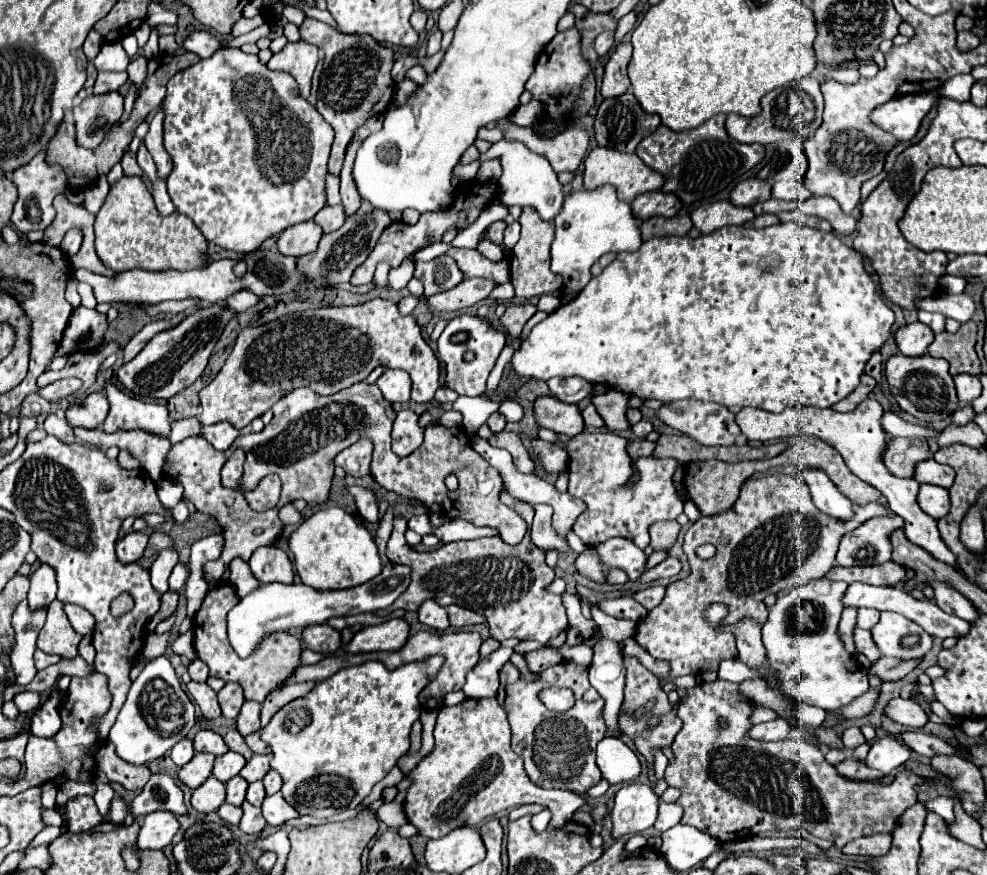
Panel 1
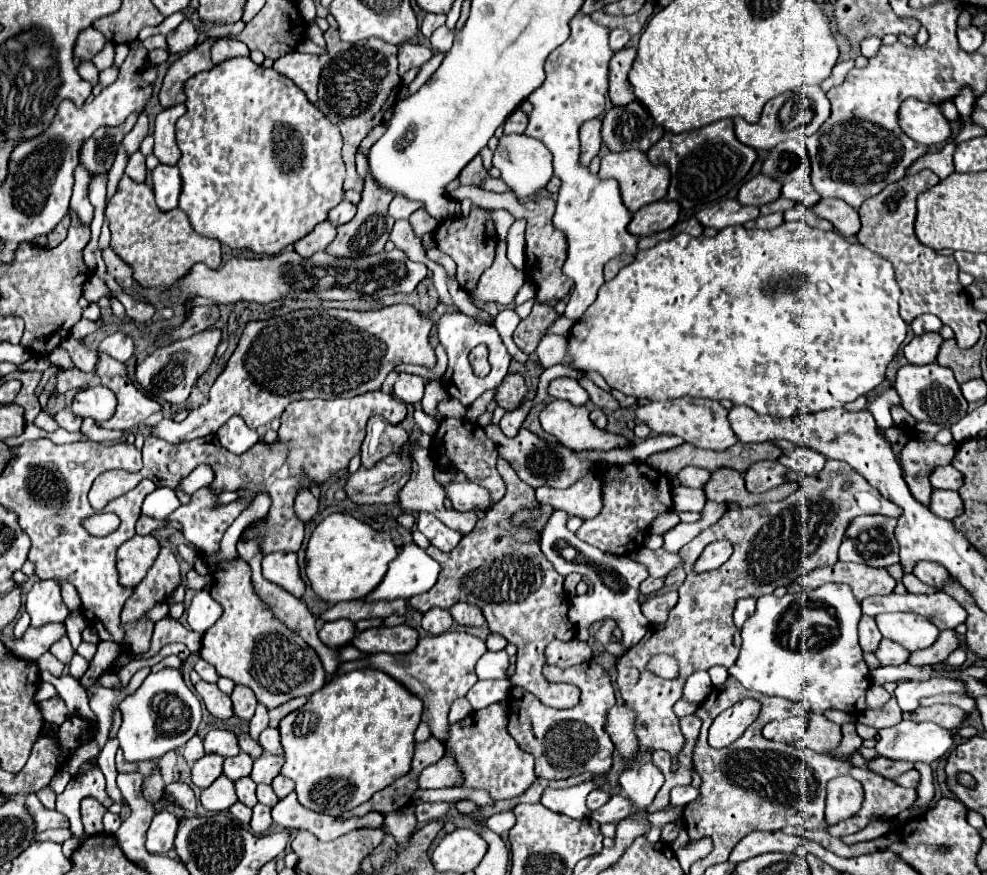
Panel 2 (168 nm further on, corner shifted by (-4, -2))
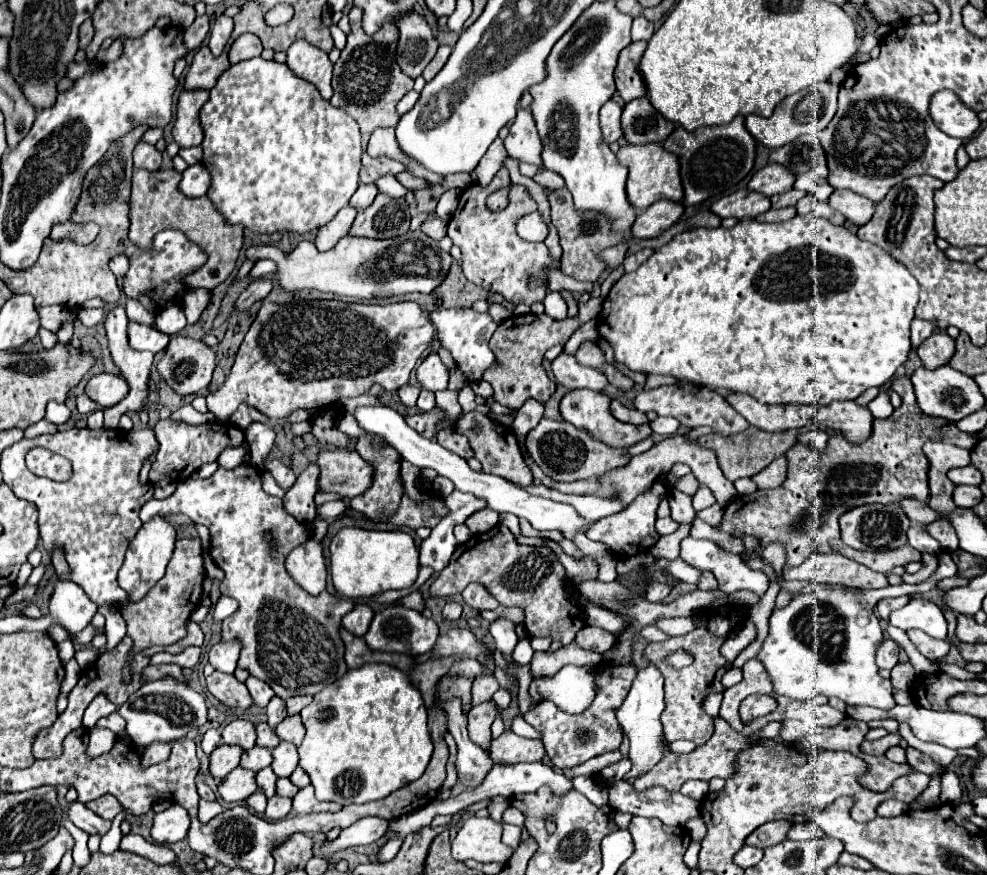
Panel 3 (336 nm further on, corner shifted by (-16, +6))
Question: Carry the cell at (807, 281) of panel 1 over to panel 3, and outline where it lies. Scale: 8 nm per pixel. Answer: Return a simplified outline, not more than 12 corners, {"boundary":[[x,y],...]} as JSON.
{"boundary":[[820,216],[676,234],[610,290],[618,364],[856,400],[916,278]]}

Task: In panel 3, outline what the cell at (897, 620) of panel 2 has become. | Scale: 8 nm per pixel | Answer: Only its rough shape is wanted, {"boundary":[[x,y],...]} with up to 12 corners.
{"boundary":[[920,596],[890,614],[902,630],[946,638],[942,608]]}

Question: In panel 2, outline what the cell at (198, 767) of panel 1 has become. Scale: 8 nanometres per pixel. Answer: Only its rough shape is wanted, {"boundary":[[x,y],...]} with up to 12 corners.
{"boundary":[[206,754],[192,766],[192,782],[208,788],[222,774],[220,754]]}

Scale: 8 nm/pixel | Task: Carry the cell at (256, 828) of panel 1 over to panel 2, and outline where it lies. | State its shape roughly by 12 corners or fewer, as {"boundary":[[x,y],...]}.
{"boundary":[[254,806],[250,820],[252,832],[262,834],[272,826],[270,810]]}

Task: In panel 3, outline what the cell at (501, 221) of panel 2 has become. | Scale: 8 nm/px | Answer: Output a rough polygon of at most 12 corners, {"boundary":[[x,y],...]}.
{"boundary":[[538,212],[519,219],[516,230],[522,239],[542,242],[548,228]]}

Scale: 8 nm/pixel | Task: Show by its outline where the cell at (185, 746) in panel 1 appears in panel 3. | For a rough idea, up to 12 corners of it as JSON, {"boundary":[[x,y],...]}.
{"boundary":[[208,730],[202,736],[202,750],[214,752],[222,744],[220,730]]}

